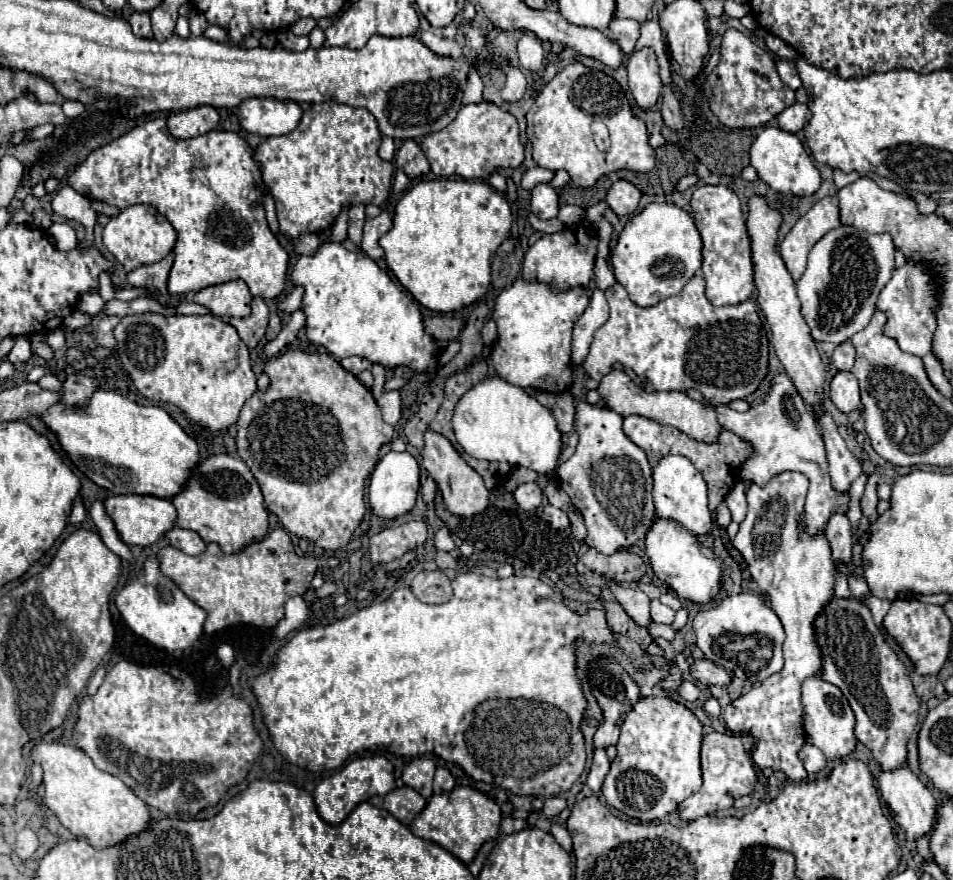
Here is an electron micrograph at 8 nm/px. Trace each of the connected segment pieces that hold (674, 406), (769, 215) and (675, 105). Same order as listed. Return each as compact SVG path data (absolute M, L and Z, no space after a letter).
M611 370L607 376L603 376L597 392L607 402L607 408L615 410L621 416L629 416L629 414L645 416L659 424L673 426L681 430L683 434L687 434L689 438L695 438L705 444L715 444L723 430L717 420L717 410L713 406L707 406L699 400L689 398L685 392L645 392L621 370Z
M755 196L749 202L749 216L747 216L747 230L751 236L751 252L753 252L753 266L755 266L755 286L757 286L757 302L769 322L769 328L773 332L773 346L775 352L785 366L787 376L795 382L797 392L809 406L815 420L823 414L823 384L825 384L825 366L821 362L821 356L815 348L815 340L809 334L809 326L801 314L801 302L795 294L795 282L791 274L787 272L775 242L777 242L777 228L781 224L781 214L761 198Z
M663 86L663 92L661 92L661 98L663 98L663 120L665 124L671 128L671 130L681 130L683 128L683 120L681 120L681 110L679 110L679 102L675 98L675 92L671 90L671 86Z

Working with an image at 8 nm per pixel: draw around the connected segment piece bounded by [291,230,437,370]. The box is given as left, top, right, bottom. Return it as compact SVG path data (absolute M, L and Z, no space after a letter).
M331 230L319 232L319 238L321 244L315 254L299 256L291 270L291 282L305 290L301 310L307 320L307 338L313 344L325 346L337 360L361 356L385 368L427 368L437 348L433 338L423 330L423 316L413 298L407 298L367 254L349 252L335 242Z

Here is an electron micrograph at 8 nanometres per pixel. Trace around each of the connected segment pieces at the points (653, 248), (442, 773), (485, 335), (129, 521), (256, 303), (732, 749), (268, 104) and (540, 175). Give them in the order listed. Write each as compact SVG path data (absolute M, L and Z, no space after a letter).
M651 202L639 214L631 216L625 222L623 232L619 234L619 240L611 252L613 274L615 280L627 290L631 302L635 302L641 308L649 308L655 306L659 300L665 300L681 292L681 288L689 282L689 278L701 268L701 248L703 248L701 236L695 228L693 218L685 210L669 202Z
M445 766L437 768L437 772L435 772L435 782L433 782L433 792L435 792L435 794L441 794L441 792L451 790L453 786L455 786L455 778L453 778L453 774L449 772L449 768L445 768Z
M487 320L485 322L485 326L481 330L481 338L483 338L483 344L485 346L491 346L495 342L495 338L497 338L497 326L495 326L493 320Z
M129 494L129 496L109 496L105 502L105 512L109 514L109 518L115 524L115 530L119 534L119 538L131 546L131 544L139 544L139 546L149 546L153 542L157 542L167 530L173 528L175 522L175 506L171 504L171 500L167 498L157 498L157 496L137 496L137 494Z
M253 298L251 302L251 314L247 318L231 318L229 324L237 330L239 338L249 346L255 348L263 336L265 336L265 328L267 328L267 304L263 298Z
M711 732L703 738L701 744L701 770L703 770L703 786L693 796L685 798L679 804L679 816L683 820L697 820L707 814L715 814L719 810L731 808L733 802L745 794L751 794L755 788L755 770L751 762L751 736L735 736L735 734L719 734Z
M247 98L237 108L239 126L257 136L281 136L289 134L301 118L301 108L291 100L275 98Z
M535 166L535 168L531 168L531 170L527 170L527 172L523 174L521 186L523 186L525 190L533 190L537 184L541 184L541 182L549 182L551 178L553 178L553 172L551 172L551 170L545 170L545 168Z

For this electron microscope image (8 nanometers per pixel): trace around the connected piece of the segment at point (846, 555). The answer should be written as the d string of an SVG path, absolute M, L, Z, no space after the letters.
M835 512L827 520L825 536L831 542L833 550L833 560L839 562L849 562L851 560L851 546L853 546L853 536L851 536L851 524L845 512Z

